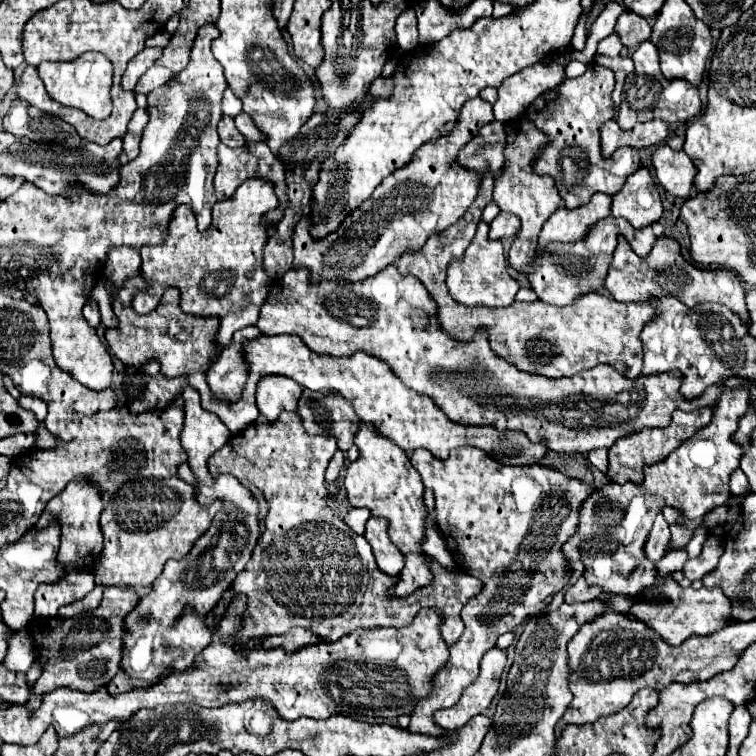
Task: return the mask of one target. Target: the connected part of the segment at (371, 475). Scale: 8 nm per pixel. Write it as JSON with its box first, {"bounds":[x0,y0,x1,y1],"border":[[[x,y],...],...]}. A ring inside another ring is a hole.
{"bounds":[343,424,433,598],"border":[[[363,424],[359,428],[355,444],[359,446],[361,456],[347,468],[343,482],[349,494],[347,498],[353,508],[367,506],[373,516],[383,516],[391,522],[389,536],[391,542],[405,554],[405,568],[401,570],[395,586],[387,590],[387,596],[405,598],[415,590],[429,586],[433,582],[431,558],[425,554],[421,546],[425,540],[425,524],[427,524],[427,506],[423,504],[425,486],[419,478],[419,472],[411,466],[409,456],[403,450],[399,450],[393,442],[387,442],[387,438],[379,438],[379,434],[373,434],[371,424]]]}

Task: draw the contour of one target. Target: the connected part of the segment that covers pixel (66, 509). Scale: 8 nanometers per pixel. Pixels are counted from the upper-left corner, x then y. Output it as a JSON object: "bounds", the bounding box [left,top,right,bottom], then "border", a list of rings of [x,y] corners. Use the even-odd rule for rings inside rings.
{"bounds":[35,476,103,566],"border":[[[79,476],[75,478],[61,494],[49,500],[45,514],[41,516],[39,524],[35,528],[47,526],[53,518],[61,524],[61,548],[59,548],[59,562],[75,564],[75,562],[87,562],[89,566],[95,564],[95,558],[99,556],[103,548],[103,536],[99,530],[99,514],[103,510],[101,502],[101,488],[91,482],[91,478]]]}

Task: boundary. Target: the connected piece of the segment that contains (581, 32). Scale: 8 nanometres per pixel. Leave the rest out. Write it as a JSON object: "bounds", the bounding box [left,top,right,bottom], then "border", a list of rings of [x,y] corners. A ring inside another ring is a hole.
{"bounds":[569,14,587,50],"border":[[[583,14],[583,18],[579,20],[579,26],[577,26],[577,30],[575,30],[575,38],[573,38],[573,42],[571,42],[571,46],[569,46],[569,50],[583,50],[583,46],[585,46],[585,40],[587,40],[587,14]]]}

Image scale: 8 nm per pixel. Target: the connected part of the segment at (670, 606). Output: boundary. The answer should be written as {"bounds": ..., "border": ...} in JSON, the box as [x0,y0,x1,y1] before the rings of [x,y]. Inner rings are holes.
{"bounds":[631,576,733,646],"border":[[[671,576],[665,578],[665,580],[657,580],[657,584],[647,590],[653,600],[645,600],[645,602],[637,602],[633,608],[631,608],[631,614],[645,622],[647,626],[651,626],[653,630],[657,630],[663,640],[671,646],[679,646],[681,642],[685,642],[691,634],[701,634],[701,636],[707,636],[707,634],[713,634],[713,632],[719,632],[721,628],[729,626],[733,622],[731,618],[731,600],[723,594],[721,588],[699,588],[699,590],[693,590],[693,588],[681,588]]]}

